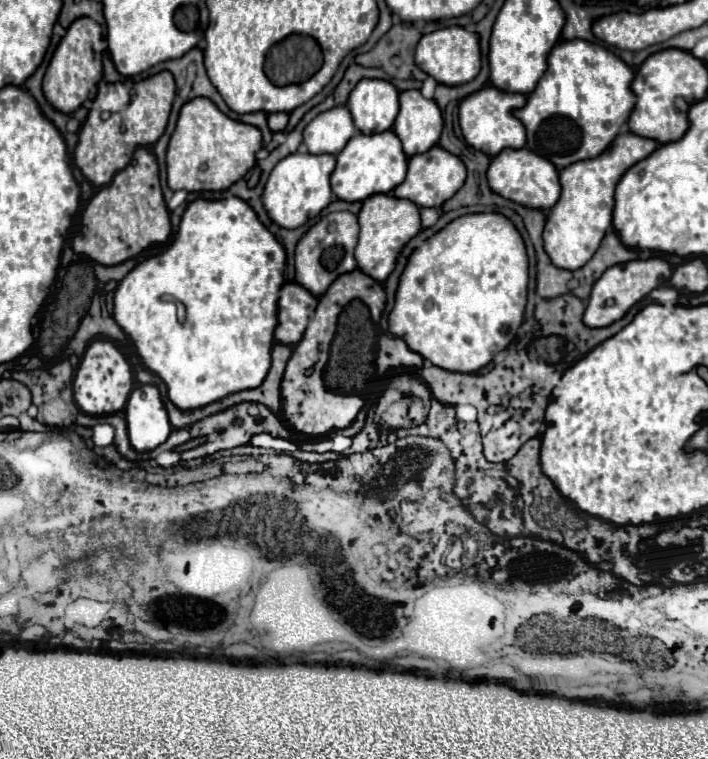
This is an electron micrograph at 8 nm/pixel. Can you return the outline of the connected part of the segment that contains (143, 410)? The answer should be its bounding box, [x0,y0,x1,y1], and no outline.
[126,386,172,452]

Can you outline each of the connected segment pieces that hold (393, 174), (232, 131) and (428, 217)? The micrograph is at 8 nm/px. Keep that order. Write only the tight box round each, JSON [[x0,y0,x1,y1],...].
[[330,130,408,202],[168,100,262,192],[422,208,440,228]]

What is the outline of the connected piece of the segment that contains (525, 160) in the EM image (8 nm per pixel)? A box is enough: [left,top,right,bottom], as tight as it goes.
[488,148,560,210]

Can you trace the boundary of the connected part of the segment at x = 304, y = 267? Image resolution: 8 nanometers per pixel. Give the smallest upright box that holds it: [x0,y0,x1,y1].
[296,212,358,298]

